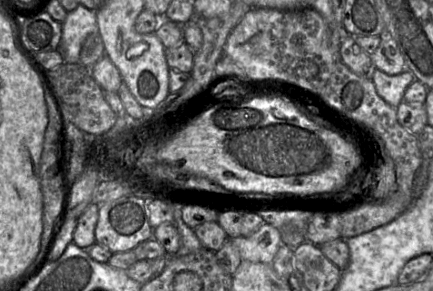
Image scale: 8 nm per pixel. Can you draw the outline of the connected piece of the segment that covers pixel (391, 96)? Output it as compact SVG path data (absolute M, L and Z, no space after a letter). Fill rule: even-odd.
M377 68L372 77L378 95L395 109L403 101L406 89L414 80L415 77L411 71L388 75Z

